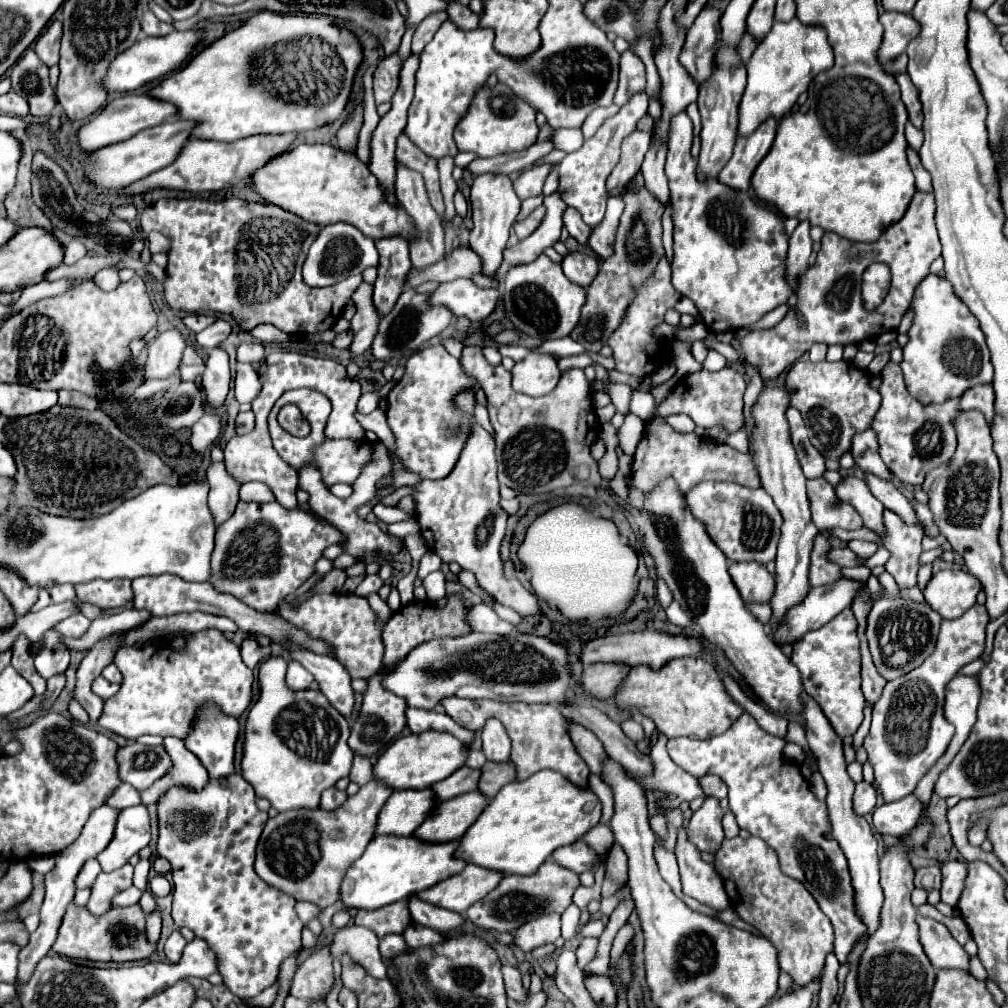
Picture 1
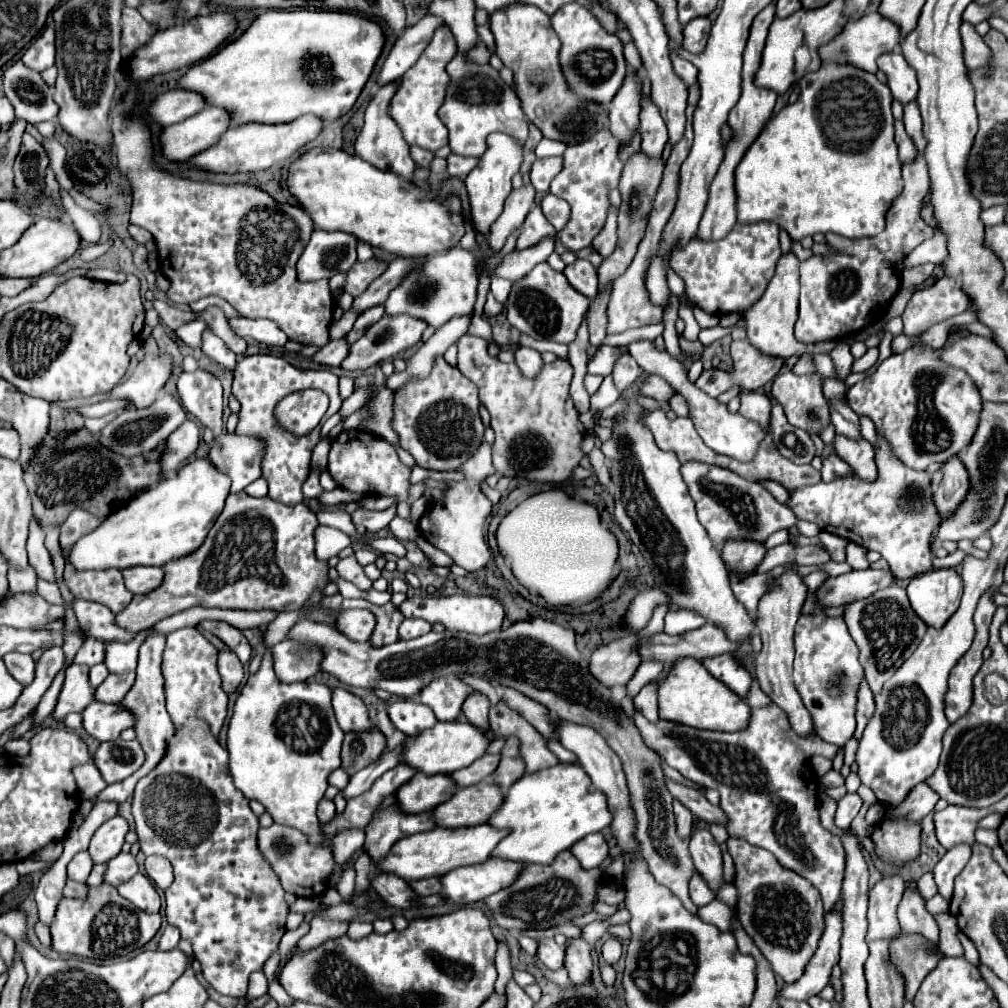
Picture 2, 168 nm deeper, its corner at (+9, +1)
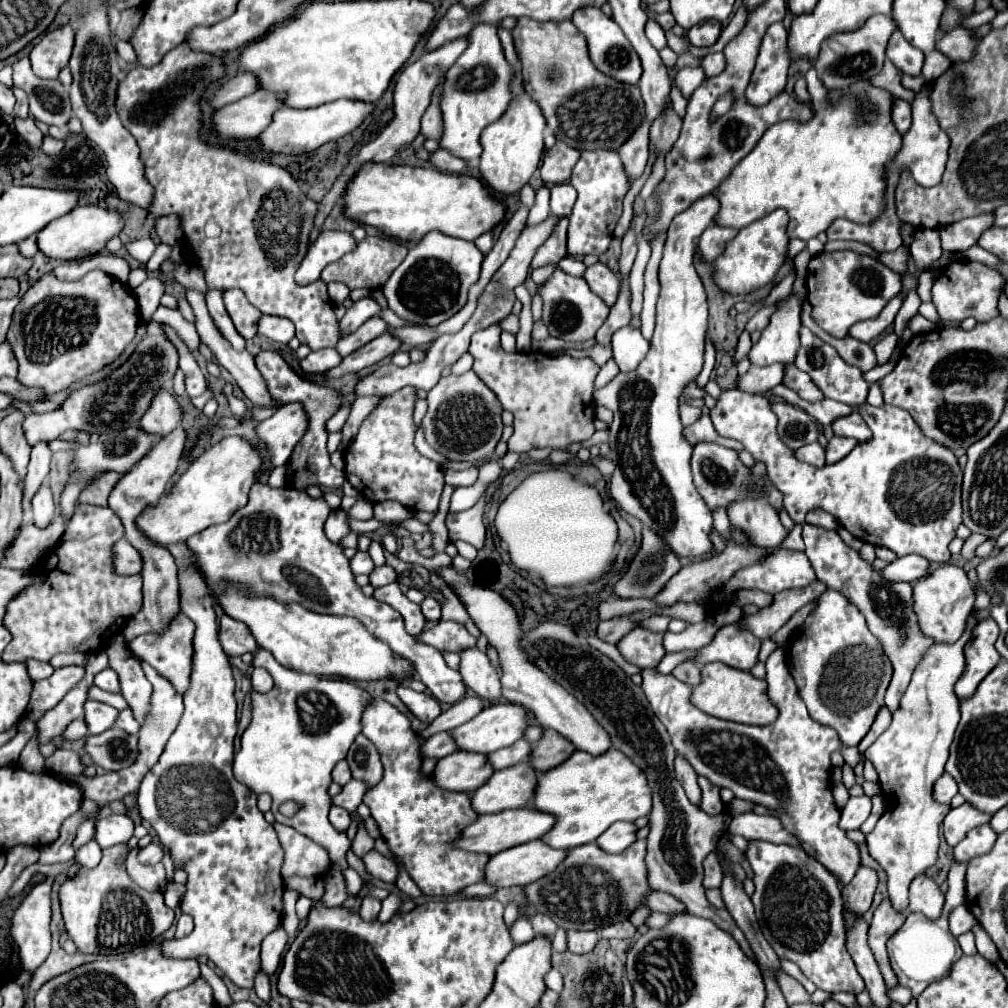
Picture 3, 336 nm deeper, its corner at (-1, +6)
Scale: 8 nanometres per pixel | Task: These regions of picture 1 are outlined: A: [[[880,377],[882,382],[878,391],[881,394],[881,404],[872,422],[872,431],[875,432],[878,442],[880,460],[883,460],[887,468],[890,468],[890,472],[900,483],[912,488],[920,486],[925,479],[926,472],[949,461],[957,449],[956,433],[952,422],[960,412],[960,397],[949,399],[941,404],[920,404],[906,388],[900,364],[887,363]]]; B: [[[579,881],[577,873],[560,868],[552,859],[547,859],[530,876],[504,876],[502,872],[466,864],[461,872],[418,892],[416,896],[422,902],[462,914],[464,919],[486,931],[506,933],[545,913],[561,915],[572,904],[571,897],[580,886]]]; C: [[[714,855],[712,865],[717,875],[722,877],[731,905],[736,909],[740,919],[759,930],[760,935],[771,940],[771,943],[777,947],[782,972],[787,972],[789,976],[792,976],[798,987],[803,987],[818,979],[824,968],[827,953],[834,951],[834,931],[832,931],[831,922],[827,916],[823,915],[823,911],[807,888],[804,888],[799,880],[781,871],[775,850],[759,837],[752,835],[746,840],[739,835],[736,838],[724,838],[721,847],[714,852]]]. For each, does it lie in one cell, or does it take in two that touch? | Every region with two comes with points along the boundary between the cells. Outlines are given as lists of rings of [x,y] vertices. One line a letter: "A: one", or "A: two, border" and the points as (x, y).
A: one
B: two, border (504, 877), (485, 895), (472, 903), (465, 910), (464, 914)
C: one

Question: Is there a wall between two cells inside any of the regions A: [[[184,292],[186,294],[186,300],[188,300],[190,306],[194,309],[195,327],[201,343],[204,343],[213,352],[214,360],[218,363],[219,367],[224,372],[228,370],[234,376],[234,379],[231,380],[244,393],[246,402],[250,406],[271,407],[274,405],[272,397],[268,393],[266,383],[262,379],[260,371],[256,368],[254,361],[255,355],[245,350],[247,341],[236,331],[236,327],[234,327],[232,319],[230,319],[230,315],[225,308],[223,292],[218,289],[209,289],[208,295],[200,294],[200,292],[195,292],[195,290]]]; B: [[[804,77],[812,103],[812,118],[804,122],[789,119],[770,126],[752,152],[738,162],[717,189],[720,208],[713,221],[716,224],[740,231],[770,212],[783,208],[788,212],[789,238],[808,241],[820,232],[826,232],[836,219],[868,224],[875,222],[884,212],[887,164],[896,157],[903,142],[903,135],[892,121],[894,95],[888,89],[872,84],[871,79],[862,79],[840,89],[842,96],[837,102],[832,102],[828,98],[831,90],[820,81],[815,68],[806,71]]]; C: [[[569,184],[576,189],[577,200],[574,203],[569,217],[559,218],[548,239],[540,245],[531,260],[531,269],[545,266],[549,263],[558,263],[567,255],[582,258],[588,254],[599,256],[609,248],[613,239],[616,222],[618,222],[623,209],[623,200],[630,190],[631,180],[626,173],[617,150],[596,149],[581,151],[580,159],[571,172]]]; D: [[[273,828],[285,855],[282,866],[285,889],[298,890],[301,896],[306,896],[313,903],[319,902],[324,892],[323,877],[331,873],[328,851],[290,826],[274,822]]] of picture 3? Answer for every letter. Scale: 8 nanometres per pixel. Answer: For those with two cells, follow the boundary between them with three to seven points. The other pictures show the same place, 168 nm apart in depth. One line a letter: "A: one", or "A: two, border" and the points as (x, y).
A: two, border (205, 295), (204, 300), (207, 312), (215, 327), (234, 349), (245, 350)
B: one
C: two, border (567, 217), (566, 236), (567, 254)
D: two, border (283, 878), (293, 876), (322, 878)

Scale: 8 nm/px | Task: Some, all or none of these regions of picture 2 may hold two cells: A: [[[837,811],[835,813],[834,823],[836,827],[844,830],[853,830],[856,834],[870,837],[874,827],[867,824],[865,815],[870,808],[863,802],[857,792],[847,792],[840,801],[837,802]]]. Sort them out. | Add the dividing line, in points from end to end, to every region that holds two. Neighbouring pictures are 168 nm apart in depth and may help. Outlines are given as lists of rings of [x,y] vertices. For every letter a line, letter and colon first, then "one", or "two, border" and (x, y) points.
A: two, border (863, 802), (849, 823), (851, 829)

